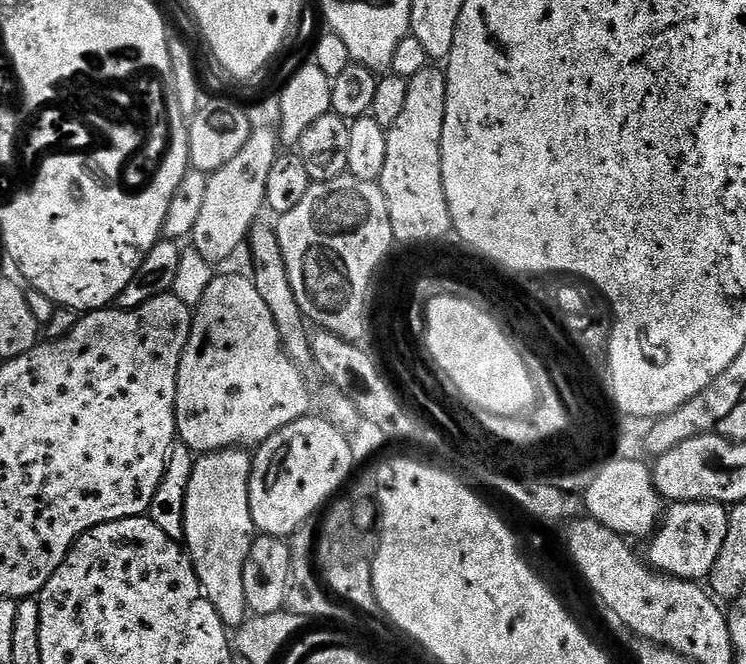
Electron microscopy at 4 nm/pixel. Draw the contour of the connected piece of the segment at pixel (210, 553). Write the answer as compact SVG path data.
M223 448L217 452L203 453L194 466L194 474L190 474L190 490L186 492L183 543L186 545L186 551L210 606L218 610L218 618L222 618L222 622L229 630L239 628L250 615L242 574L246 570L246 558L250 554L250 546L257 535L250 514L250 490L248 489L252 473L252 458L253 453L244 448Z

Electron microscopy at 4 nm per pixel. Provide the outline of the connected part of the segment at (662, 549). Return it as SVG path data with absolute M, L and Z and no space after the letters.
M676 502L667 509L662 523L647 541L646 560L657 573L674 576L677 580L700 582L712 572L718 554L722 554L722 542L726 542L726 530L730 512L723 504L711 502Z

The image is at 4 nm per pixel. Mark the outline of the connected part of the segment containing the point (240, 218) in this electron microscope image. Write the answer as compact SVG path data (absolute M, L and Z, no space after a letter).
M257 127L246 146L238 150L238 154L234 154L234 158L230 158L222 170L209 175L206 199L190 237L191 247L196 248L198 254L206 258L206 262L220 266L223 260L230 259L239 248L245 247L248 233L265 211L266 182L269 181L270 169L281 152L282 145L277 133L273 129L271 132L268 128Z

